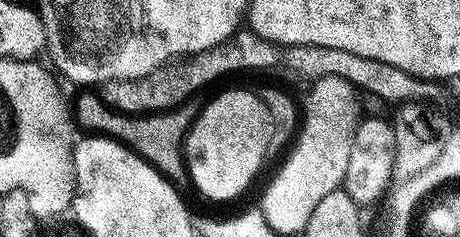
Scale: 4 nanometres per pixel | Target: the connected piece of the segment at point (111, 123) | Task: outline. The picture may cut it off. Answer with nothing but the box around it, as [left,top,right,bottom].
[74,89,202,185]

